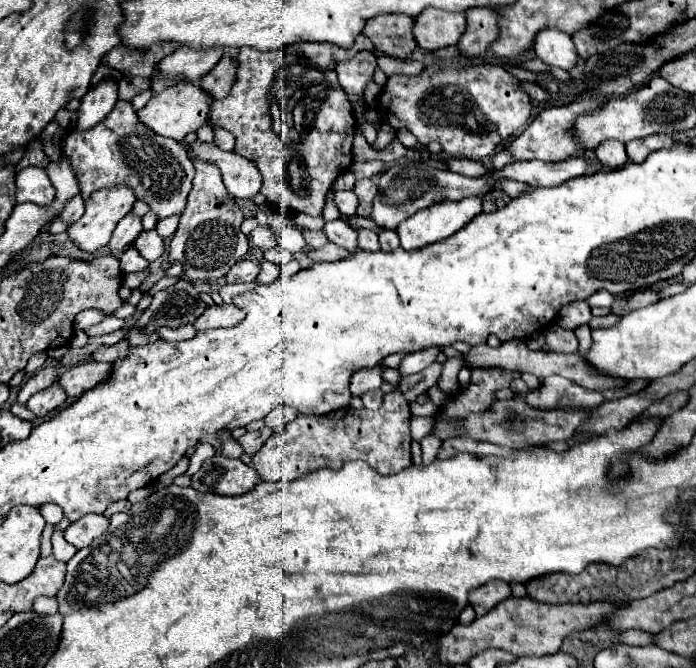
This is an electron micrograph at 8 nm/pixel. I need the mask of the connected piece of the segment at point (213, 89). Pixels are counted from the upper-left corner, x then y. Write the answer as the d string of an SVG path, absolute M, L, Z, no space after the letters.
M224 56L206 76L200 78L198 86L206 94L210 94L214 100L220 100L220 98L228 96L230 88L236 82L236 66L238 66L236 60L230 60L228 56Z

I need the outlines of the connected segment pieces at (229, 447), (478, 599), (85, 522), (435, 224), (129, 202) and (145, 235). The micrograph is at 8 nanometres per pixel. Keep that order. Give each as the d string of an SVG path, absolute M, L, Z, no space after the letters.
M226 430L220 432L220 440L222 440L222 454L224 456L228 456L228 458L240 458L242 456L242 446L236 440L232 440Z
M488 582L476 590L470 592L470 606L474 608L476 616L484 616L490 612L500 600L506 600L510 596L510 586L504 582Z
M88 514L84 518L80 518L78 522L74 522L66 532L64 538L68 544L72 544L76 550L86 548L88 544L92 544L94 538L102 536L108 528L110 520L102 514Z
M470 196L460 202L432 204L430 208L416 212L396 228L400 248L418 250L422 246L440 242L456 234L480 212L482 212L480 196Z
M124 184L94 192L86 200L84 216L68 228L68 236L86 252L100 250L108 244L118 220L132 210L134 202L136 194Z
M156 230L142 232L142 234L136 238L134 248L136 248L148 262L154 262L156 258L160 258L160 256L164 254L164 240L156 234Z

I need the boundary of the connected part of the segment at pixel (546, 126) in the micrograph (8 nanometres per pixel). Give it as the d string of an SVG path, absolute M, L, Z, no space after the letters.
M582 98L582 100L574 100L566 106L550 106L546 110L542 110L534 122L528 124L528 128L508 146L510 152L512 152L512 158L514 160L542 160L542 162L560 162L560 160L566 160L570 156L576 156L580 154L580 146L576 144L576 140L572 140L570 136L570 128L576 120L578 114L584 114L588 110L596 110L598 104L596 100L588 100L588 98Z

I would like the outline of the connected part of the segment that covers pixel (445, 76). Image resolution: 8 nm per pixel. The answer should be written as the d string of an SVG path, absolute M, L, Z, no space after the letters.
M480 64L464 70L430 66L418 76L390 76L376 108L380 118L394 130L408 128L424 146L436 140L450 158L482 160L506 138L520 134L520 128L532 114L532 100L526 92L520 92L520 80L502 66Z

